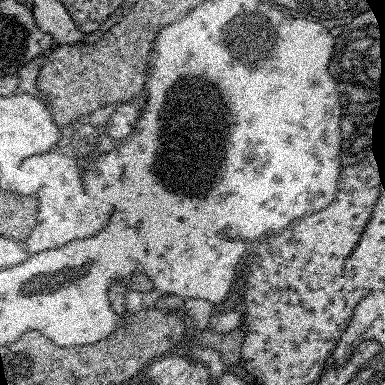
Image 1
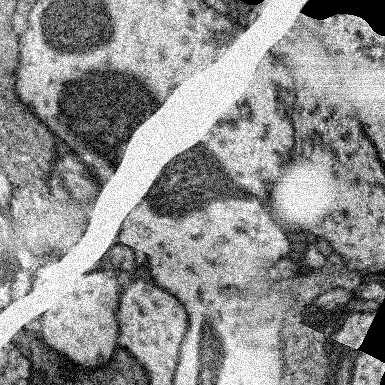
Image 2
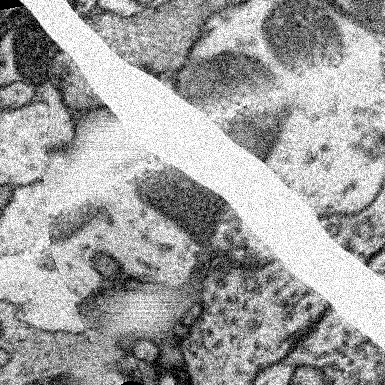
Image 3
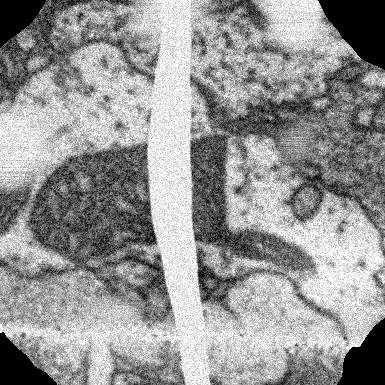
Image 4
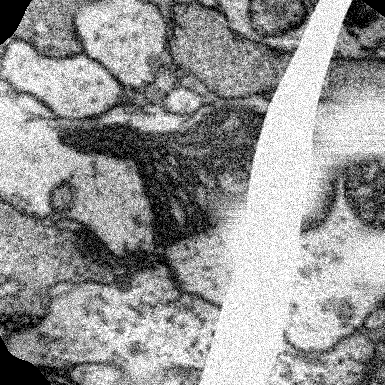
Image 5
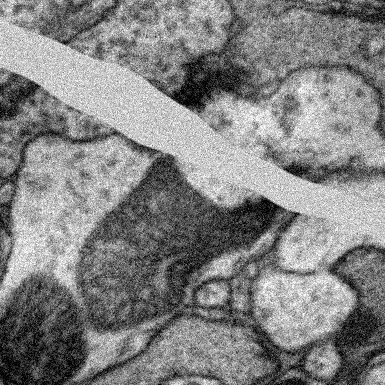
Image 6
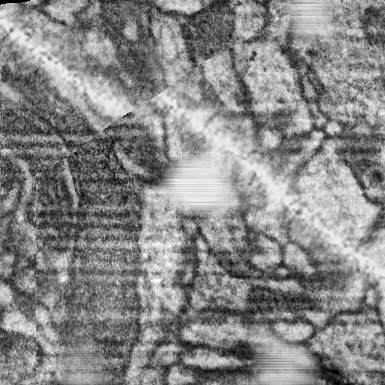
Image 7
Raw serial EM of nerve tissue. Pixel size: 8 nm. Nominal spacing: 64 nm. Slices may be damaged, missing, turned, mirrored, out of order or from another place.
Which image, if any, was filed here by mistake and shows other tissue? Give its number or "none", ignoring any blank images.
7

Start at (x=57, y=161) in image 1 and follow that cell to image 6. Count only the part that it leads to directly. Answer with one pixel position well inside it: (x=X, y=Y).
(x=322, y=232)

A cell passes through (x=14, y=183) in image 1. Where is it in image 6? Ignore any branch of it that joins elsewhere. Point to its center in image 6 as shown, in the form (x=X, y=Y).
(x=298, y=310)

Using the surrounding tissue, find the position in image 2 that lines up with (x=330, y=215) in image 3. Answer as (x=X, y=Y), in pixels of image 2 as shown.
(x=292, y=115)

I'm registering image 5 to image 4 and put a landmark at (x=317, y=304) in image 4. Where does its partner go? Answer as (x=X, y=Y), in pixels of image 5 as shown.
(x=34, y=94)

